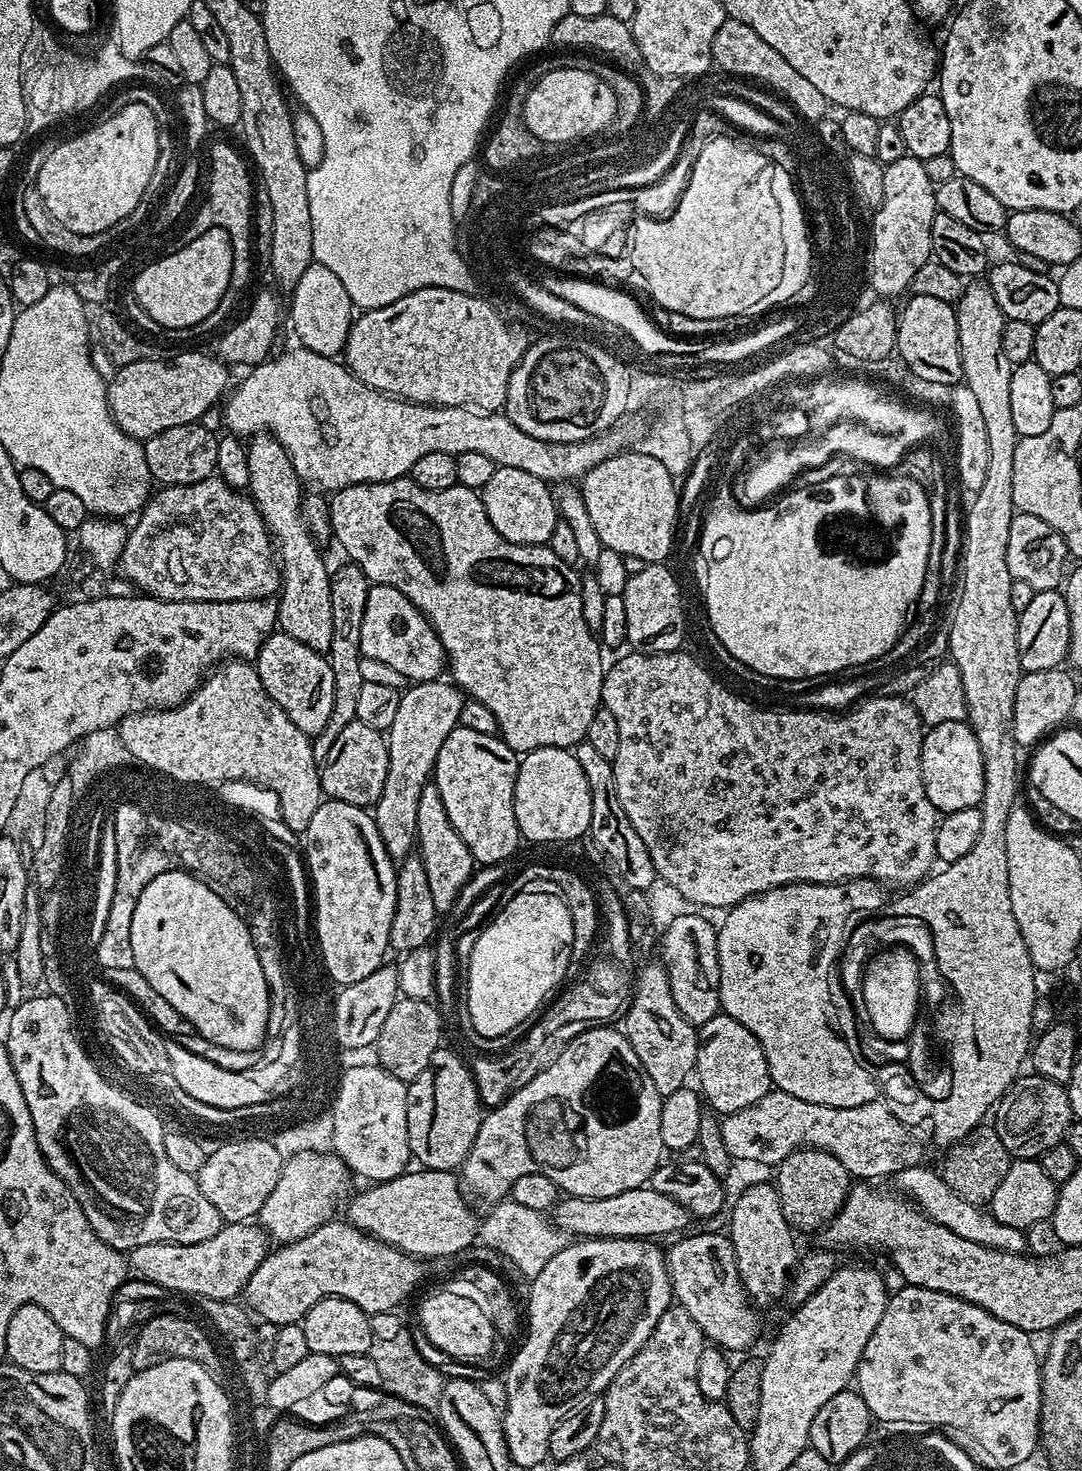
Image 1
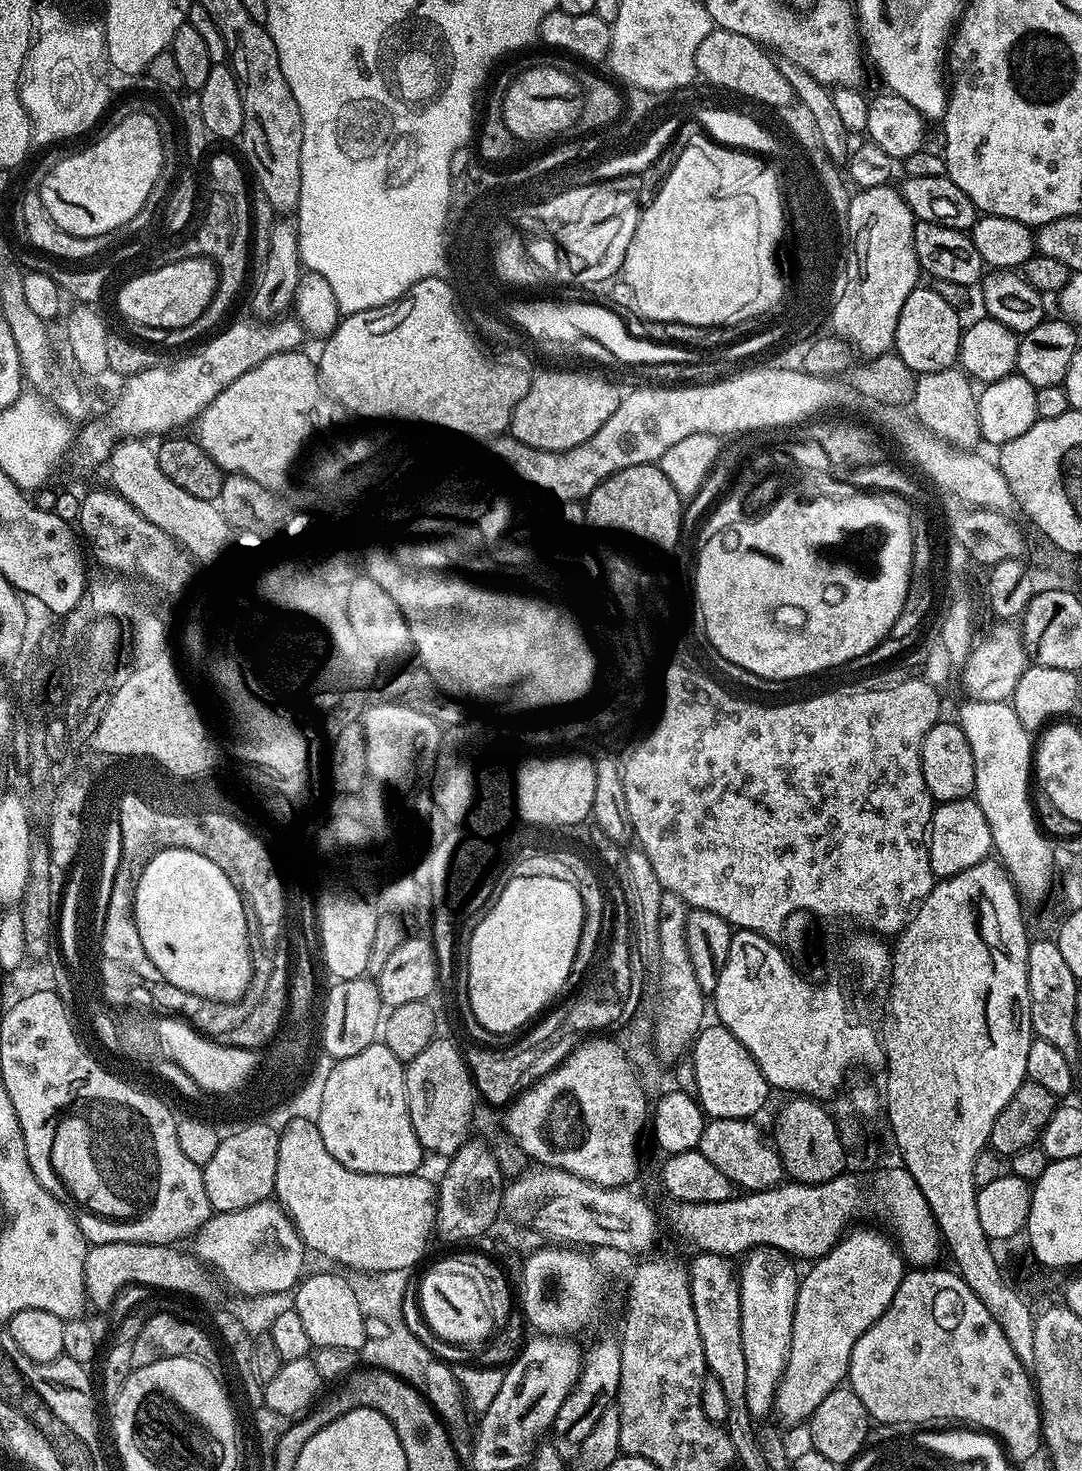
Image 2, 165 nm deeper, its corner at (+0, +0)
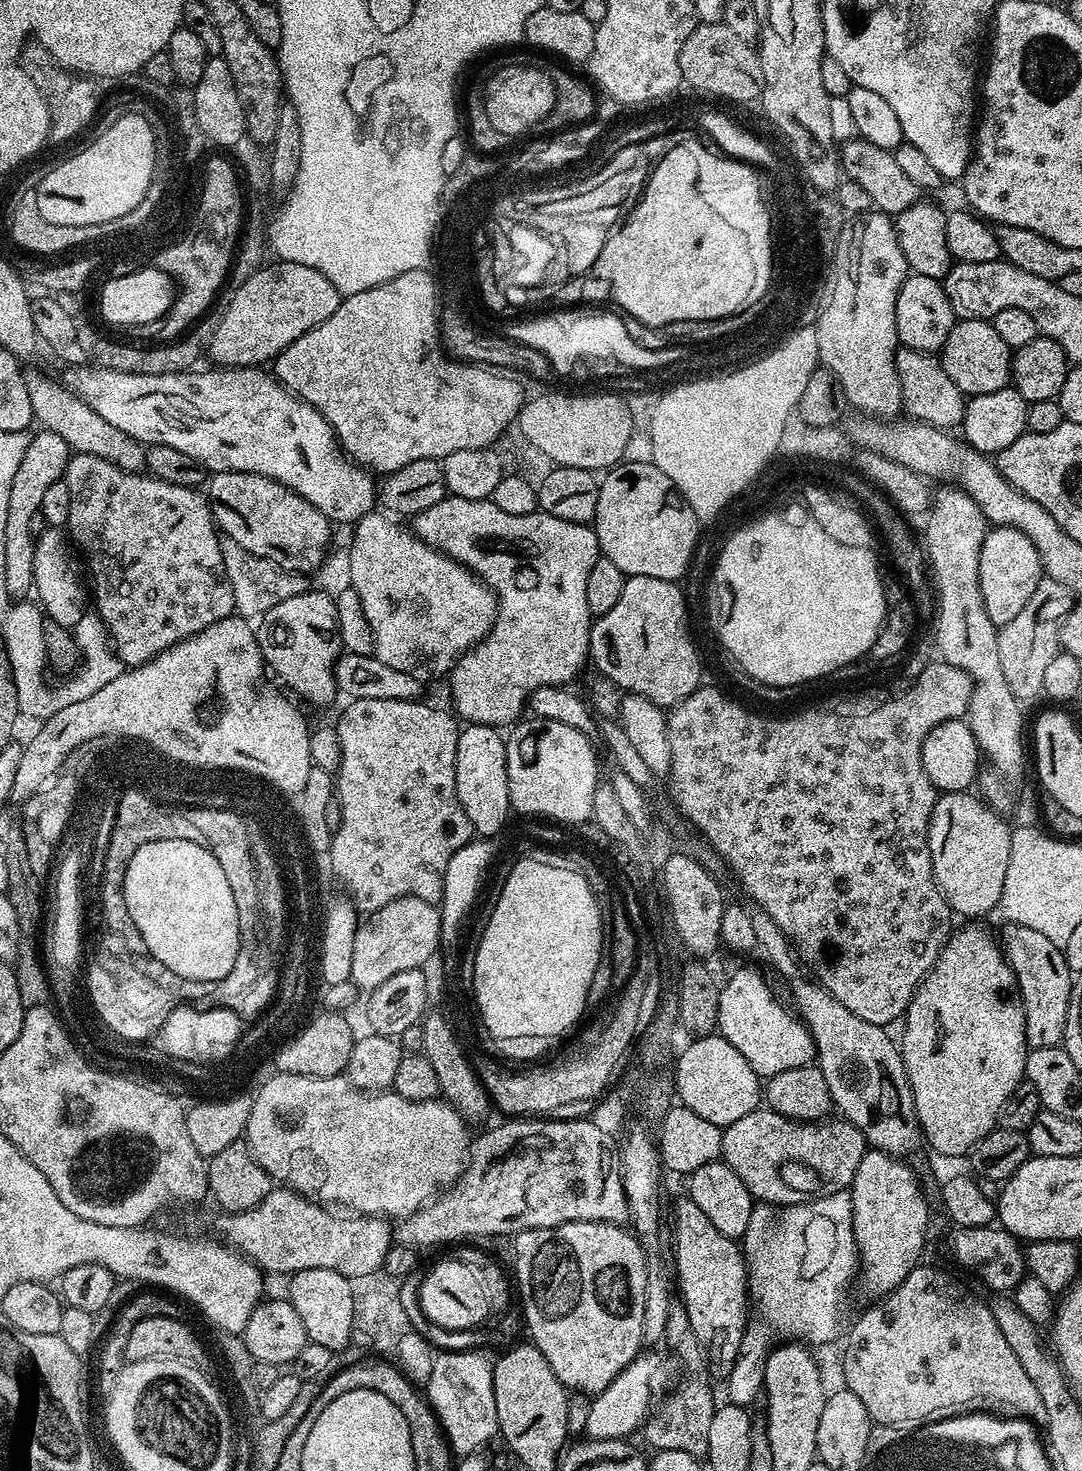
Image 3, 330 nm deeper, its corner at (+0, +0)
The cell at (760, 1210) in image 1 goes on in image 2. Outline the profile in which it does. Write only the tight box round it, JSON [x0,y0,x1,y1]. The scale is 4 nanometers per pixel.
[738,1250,801,1418]

